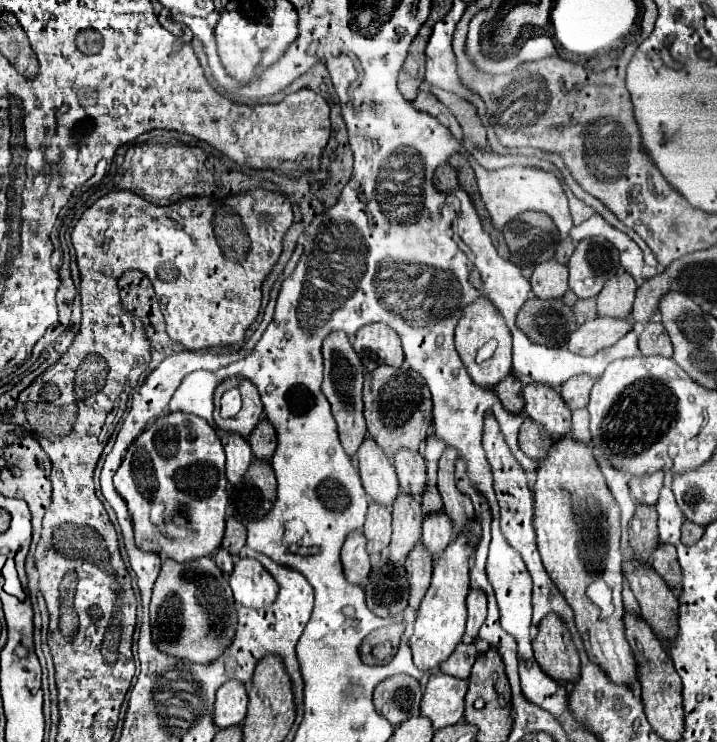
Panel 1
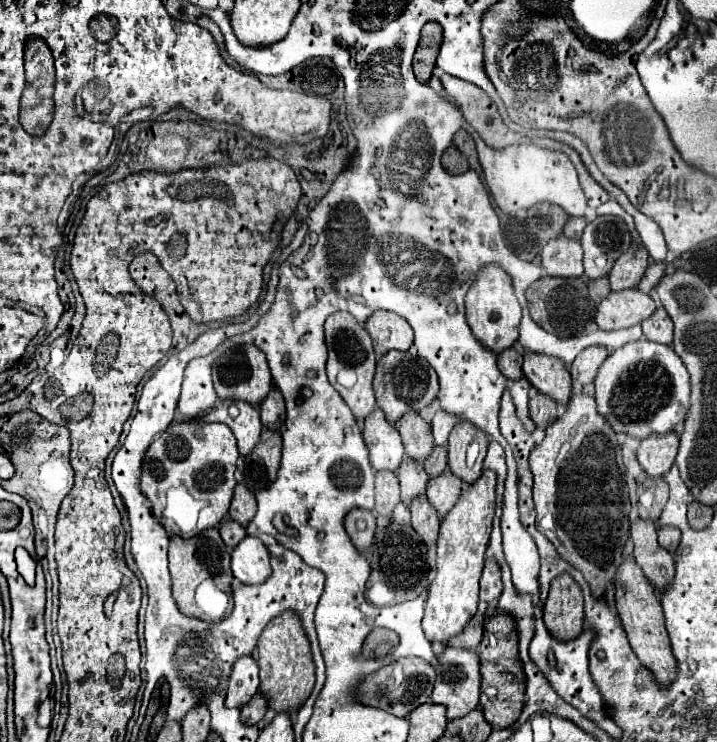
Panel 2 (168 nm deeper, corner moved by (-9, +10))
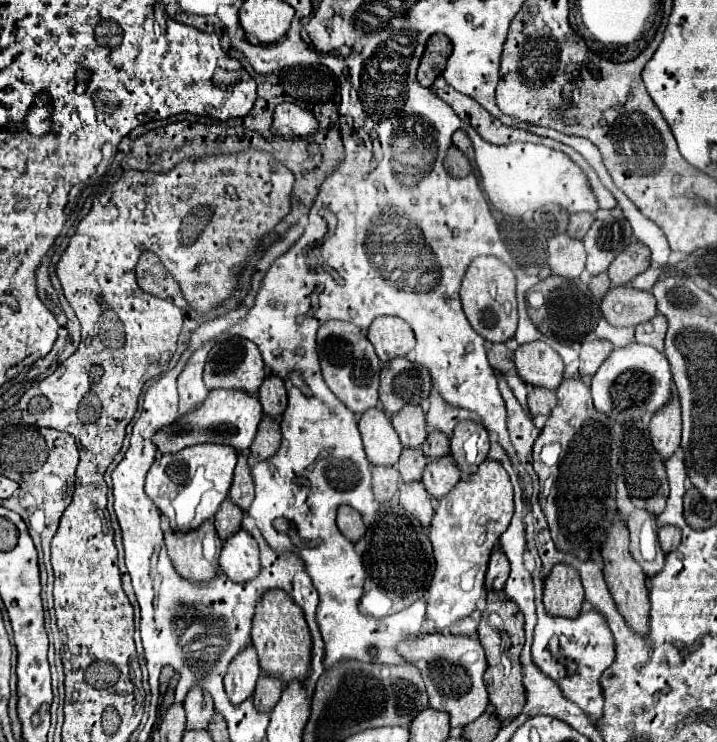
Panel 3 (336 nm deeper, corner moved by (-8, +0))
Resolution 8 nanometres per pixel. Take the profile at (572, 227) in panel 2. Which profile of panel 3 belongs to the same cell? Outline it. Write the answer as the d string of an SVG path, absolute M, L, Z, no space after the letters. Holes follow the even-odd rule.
M572 214L570 216L570 224L568 224L568 234L572 238L578 238L582 240L588 232L588 228L592 226L594 222L594 216L592 214Z

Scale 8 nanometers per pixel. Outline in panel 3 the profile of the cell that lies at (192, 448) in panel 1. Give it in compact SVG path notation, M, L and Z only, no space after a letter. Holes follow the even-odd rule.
M198 444L154 460L146 476L146 494L154 500L158 510L168 516L172 530L188 532L214 518L228 496L236 456L236 450L224 444Z

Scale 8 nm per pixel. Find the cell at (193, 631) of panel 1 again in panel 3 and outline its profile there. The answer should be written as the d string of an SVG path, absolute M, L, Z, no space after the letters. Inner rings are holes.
M204 522L198 530L190 530L186 534L170 532L168 528L164 532L164 540L180 576L190 580L210 580L218 574L222 540L218 538L212 522Z

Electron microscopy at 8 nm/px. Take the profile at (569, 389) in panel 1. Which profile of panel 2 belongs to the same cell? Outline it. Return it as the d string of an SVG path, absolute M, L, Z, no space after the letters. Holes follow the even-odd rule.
M589 346L585 348L575 362L571 364L571 376L573 380L577 380L581 386L591 384L591 380L595 380L595 372L599 372L599 364L603 364L603 360L609 356L609 352L603 346Z

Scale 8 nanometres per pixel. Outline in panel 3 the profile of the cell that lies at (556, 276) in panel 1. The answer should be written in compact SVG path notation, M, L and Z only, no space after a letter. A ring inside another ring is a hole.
M558 234L548 240L548 264L552 274L564 278L578 278L586 264L584 244L568 234Z

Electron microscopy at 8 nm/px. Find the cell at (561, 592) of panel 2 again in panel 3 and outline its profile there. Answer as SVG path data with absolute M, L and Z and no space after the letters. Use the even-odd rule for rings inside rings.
M558 564L552 568L548 578L544 580L544 606L552 616L576 618L582 610L584 588L580 582L580 574L568 566Z

